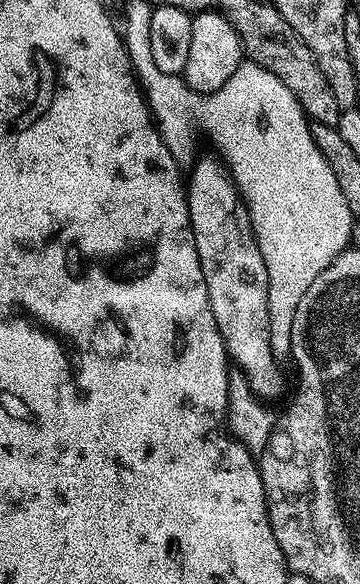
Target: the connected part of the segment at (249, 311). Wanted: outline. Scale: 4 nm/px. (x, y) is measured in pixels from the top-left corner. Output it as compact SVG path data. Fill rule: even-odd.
M215 154L208 155L205 159L197 158L191 164L190 170L186 175L186 198L188 200L188 216L190 217L190 225L194 233L194 245L198 249L198 261L202 261L202 277L206 277L206 293L210 297L210 313L214 313L214 321L218 325L218 333L222 333L222 341L228 350L229 360L234 364L239 374L248 382L250 389L255 395L259 395L261 400L272 401L268 399L276 399L280 395L280 390L284 387L284 379L280 376L280 371L276 368L278 356L273 353L270 345L270 309L268 308L268 270L266 269L266 261L262 261L262 253L258 249L258 241L252 232L252 222L248 216L248 206L244 203L240 190L236 188L236 182L232 179L232 175L228 168L224 165L224 160Z

